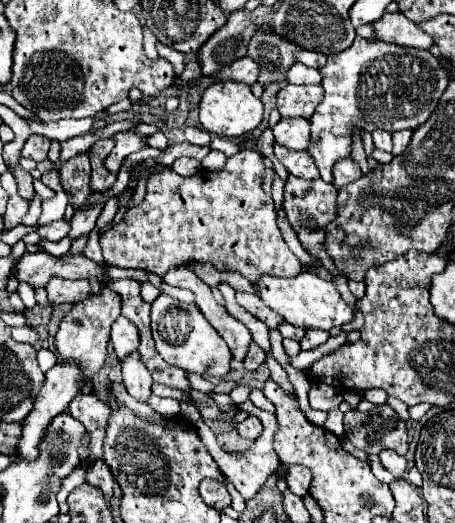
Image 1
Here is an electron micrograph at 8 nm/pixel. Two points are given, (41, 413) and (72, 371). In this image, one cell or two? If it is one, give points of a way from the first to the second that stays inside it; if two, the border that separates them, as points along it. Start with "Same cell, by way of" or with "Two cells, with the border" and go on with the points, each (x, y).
Same cell, by way of (56, 392)

